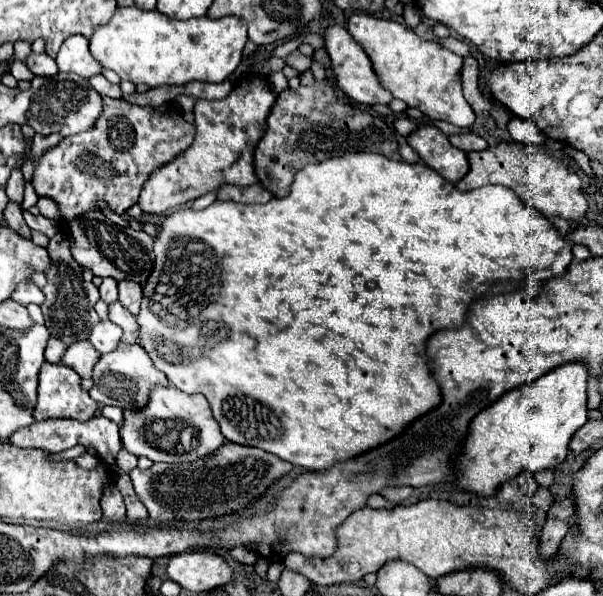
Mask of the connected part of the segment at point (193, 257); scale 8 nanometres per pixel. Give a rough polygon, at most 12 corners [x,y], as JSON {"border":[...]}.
{"border":[[350,153],[178,209],[140,345],[330,469],[442,401],[426,341],[572,247]]}

